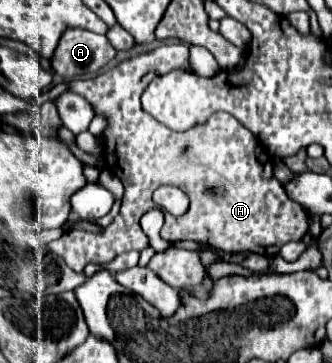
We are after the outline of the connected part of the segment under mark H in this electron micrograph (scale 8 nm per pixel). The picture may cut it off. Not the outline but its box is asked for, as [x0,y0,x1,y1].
[48,44,310,272]

